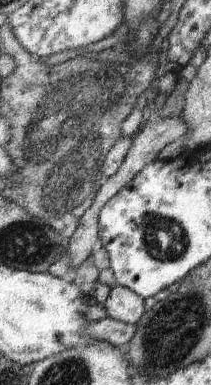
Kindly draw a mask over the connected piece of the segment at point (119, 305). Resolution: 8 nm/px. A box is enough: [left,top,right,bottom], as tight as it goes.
[103,286,144,324]

